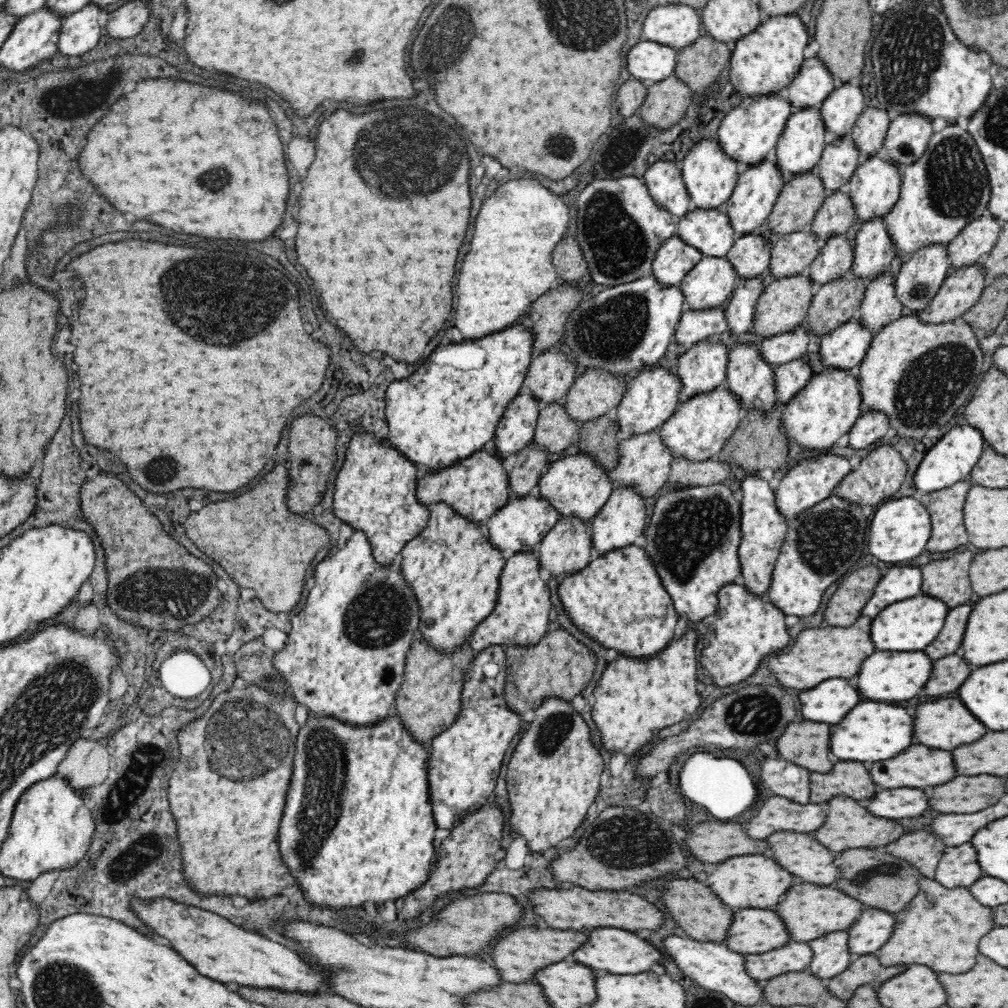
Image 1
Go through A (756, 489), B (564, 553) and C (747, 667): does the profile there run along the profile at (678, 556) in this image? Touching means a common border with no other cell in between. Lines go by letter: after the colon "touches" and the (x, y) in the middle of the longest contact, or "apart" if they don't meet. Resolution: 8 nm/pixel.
A: touches (739, 539)
B: apart
C: touches (717, 595)

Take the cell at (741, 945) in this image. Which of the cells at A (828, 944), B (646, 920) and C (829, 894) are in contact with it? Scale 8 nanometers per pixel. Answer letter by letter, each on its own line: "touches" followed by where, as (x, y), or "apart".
A: apart
B: apart
C: touches (784, 923)

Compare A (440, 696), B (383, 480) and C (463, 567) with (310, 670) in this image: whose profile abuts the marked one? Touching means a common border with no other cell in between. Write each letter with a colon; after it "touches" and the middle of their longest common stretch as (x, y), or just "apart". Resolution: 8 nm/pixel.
A: touches (403, 673)
B: touches (371, 550)
C: touches (413, 595)

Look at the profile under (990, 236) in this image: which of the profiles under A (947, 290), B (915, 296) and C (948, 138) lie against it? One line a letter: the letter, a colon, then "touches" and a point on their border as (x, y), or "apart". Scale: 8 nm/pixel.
A: touches (966, 267)
B: touches (948, 259)
C: touches (966, 226)

